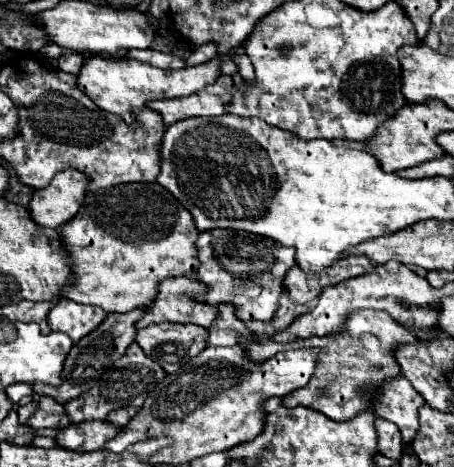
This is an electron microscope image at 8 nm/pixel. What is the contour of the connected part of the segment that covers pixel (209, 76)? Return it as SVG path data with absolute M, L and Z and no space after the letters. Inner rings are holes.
M93 55L83 59L83 67L79 69L77 83L83 93L87 93L95 105L103 107L107 113L117 113L125 123L133 123L131 109L145 107L145 103L155 99L171 99L171 97L187 97L213 83L219 77L219 59L229 59L231 55L219 55L217 59L185 69L165 69L151 67L147 63L139 63L131 57L123 59L105 59L101 55Z

